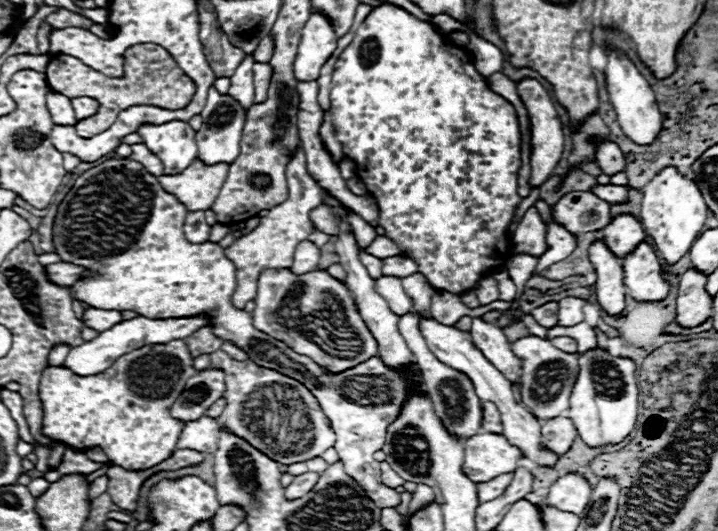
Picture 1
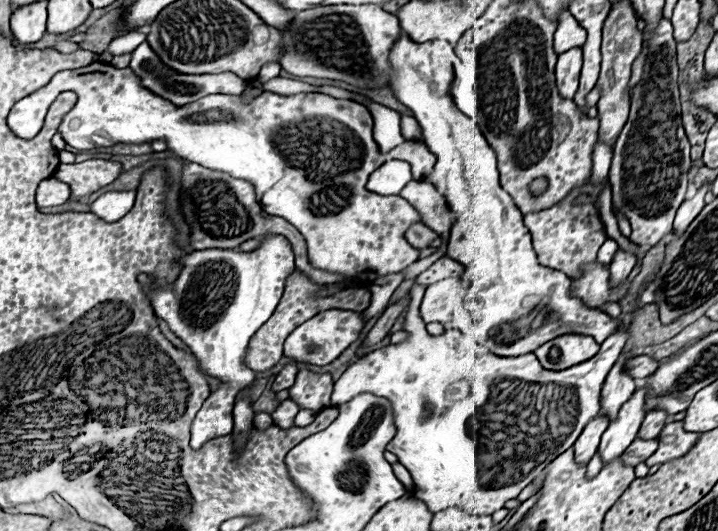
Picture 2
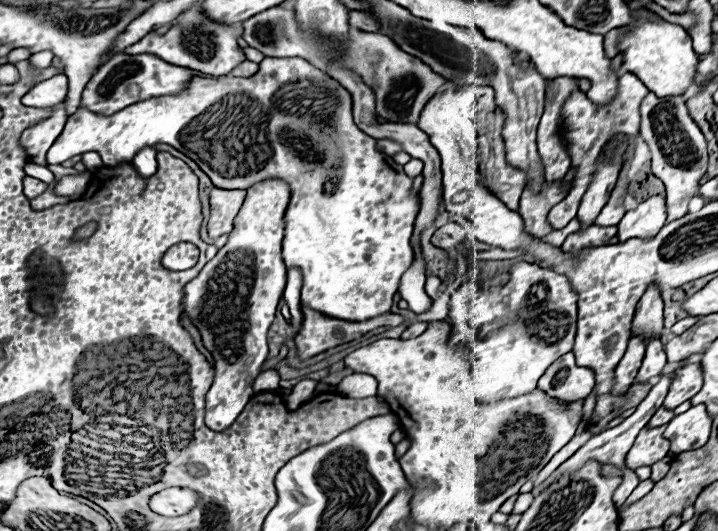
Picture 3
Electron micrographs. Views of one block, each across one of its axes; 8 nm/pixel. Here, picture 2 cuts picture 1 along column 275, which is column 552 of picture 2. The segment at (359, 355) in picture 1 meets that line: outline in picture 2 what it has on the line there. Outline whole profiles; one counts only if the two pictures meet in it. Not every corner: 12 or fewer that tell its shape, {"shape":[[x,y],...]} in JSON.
{"shape":[[440,42],[392,46],[392,94],[436,156],[476,342],[522,356],[622,318],[538,264]]}

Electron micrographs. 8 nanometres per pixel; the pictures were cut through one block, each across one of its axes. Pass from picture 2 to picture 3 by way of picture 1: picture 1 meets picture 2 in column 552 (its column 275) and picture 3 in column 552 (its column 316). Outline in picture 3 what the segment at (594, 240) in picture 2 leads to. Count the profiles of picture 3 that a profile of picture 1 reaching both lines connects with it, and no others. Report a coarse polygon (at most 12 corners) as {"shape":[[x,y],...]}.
{"shape":[[564,182],[542,192],[522,192],[518,214],[528,236],[542,238],[552,228],[548,208],[568,194]]}

